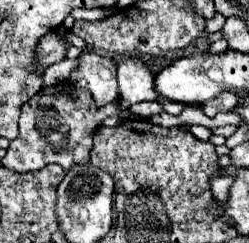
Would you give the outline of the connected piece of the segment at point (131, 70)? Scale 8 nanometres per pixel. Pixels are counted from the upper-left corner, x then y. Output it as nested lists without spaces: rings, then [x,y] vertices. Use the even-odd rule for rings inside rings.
[[[126,58],[118,64],[120,102],[128,108],[142,100],[156,100],[154,72],[140,58]]]

